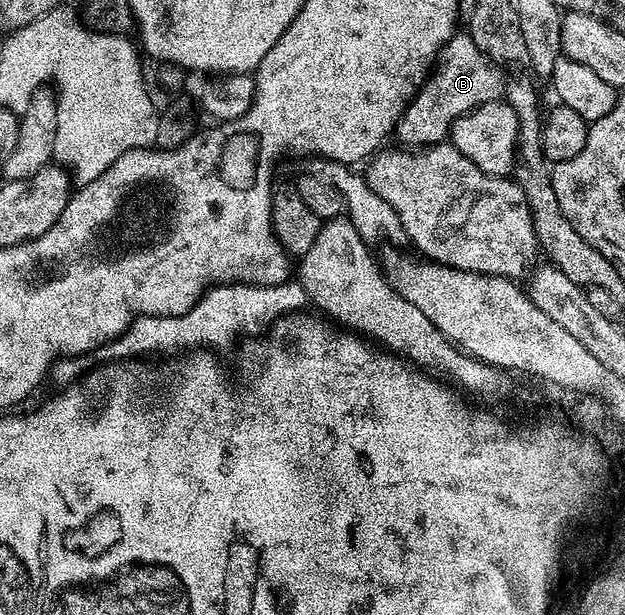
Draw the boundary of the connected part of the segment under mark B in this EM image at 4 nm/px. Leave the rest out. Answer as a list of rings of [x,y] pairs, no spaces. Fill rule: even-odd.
[[[459,31],[445,45],[430,74],[396,126],[396,137],[406,147],[429,147],[445,142],[450,128],[466,113],[489,101],[499,100],[504,93],[504,76],[497,64],[482,54],[469,32]]]

